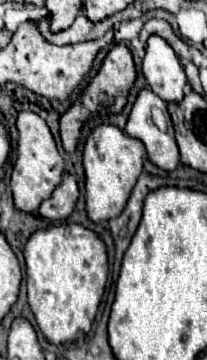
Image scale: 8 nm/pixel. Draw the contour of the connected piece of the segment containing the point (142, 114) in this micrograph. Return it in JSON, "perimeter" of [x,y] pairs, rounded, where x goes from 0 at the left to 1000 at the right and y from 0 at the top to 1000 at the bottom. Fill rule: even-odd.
{"perimeter":[[[686,244],[667,256],[667,272],[628,306],[618,344],[609,344],[609,372],[676,383],[705,406],[715,439],[783,472],[841,472],[870,450],[870,422],[860,400],[841,389],[841,361],[821,322],[802,311],[802,283],[763,272],[725,244]],[[734,294],[763,294],[812,339],[812,361],[773,361],[734,339]]]}

